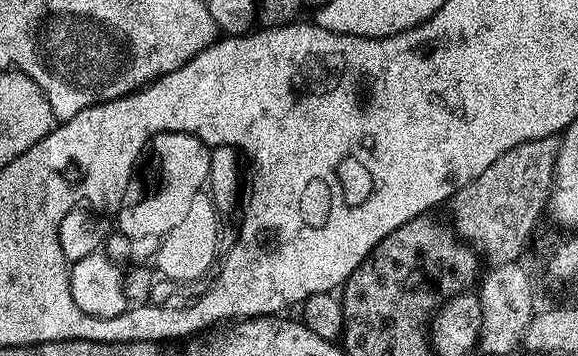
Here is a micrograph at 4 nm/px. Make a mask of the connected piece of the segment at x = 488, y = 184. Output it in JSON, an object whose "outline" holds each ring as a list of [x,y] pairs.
{"outline":[[[543,138],[543,146],[539,146],[539,140],[533,140],[517,144],[517,148],[509,148],[505,156],[497,156],[497,160],[493,160],[493,164],[477,176],[477,180],[465,184],[465,188],[458,190],[450,199],[450,221],[455,233],[495,266],[520,261],[519,257],[527,246],[527,237],[539,213],[542,210],[544,213],[551,193],[551,180],[555,177],[551,154],[543,154],[547,146],[551,146],[551,142]]]}

